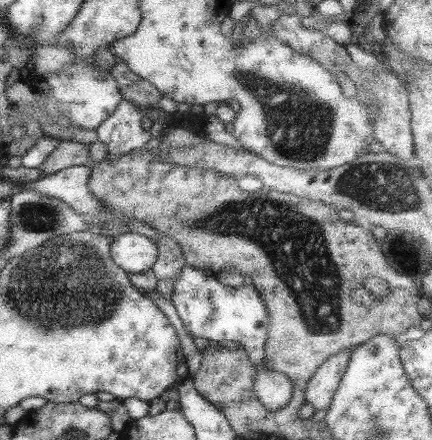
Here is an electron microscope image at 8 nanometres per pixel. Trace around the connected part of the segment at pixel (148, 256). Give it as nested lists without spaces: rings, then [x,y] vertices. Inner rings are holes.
[[[132,232],[115,236],[109,245],[110,261],[130,274],[150,269],[155,262],[156,254],[152,240]]]

